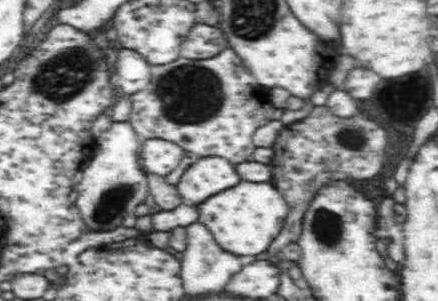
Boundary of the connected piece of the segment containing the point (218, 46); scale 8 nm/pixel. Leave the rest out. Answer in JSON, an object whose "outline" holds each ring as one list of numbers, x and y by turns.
{"outline":[[197,23,183,40,180,53,187,59,209,59,211,55,219,55,219,51,224,51,225,47,230,46,223,31]]}

